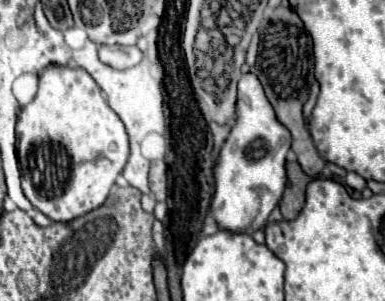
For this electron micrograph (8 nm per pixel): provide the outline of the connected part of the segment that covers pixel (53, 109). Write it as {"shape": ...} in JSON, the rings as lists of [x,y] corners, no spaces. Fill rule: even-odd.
{"shape":[[[47,67],[39,77],[37,97],[25,105],[17,121],[17,159],[21,169],[21,185],[25,197],[35,209],[47,215],[55,223],[67,223],[75,217],[83,217],[89,211],[103,205],[109,197],[115,179],[123,171],[129,159],[129,139],[123,121],[113,113],[101,95],[93,77],[81,69]]]}

